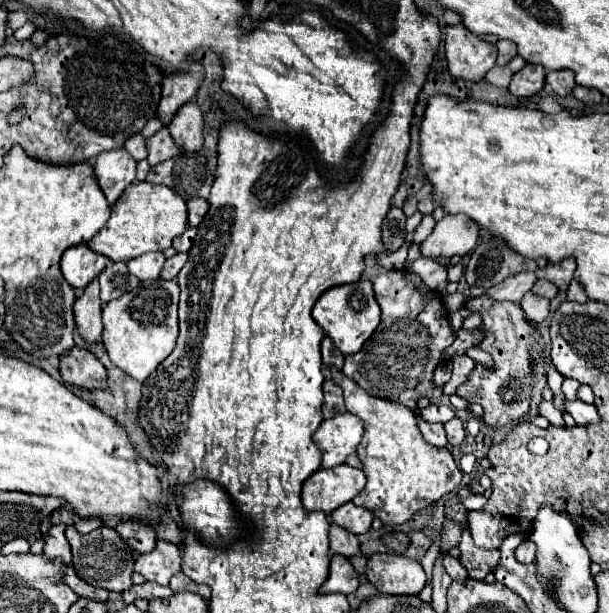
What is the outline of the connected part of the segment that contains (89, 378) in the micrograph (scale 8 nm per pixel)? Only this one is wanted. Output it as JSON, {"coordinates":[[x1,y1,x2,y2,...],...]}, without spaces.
{"coordinates":[[72,347,70,353,60,355,60,375,64,381,84,389,98,389,106,385,104,365,82,347]]}

